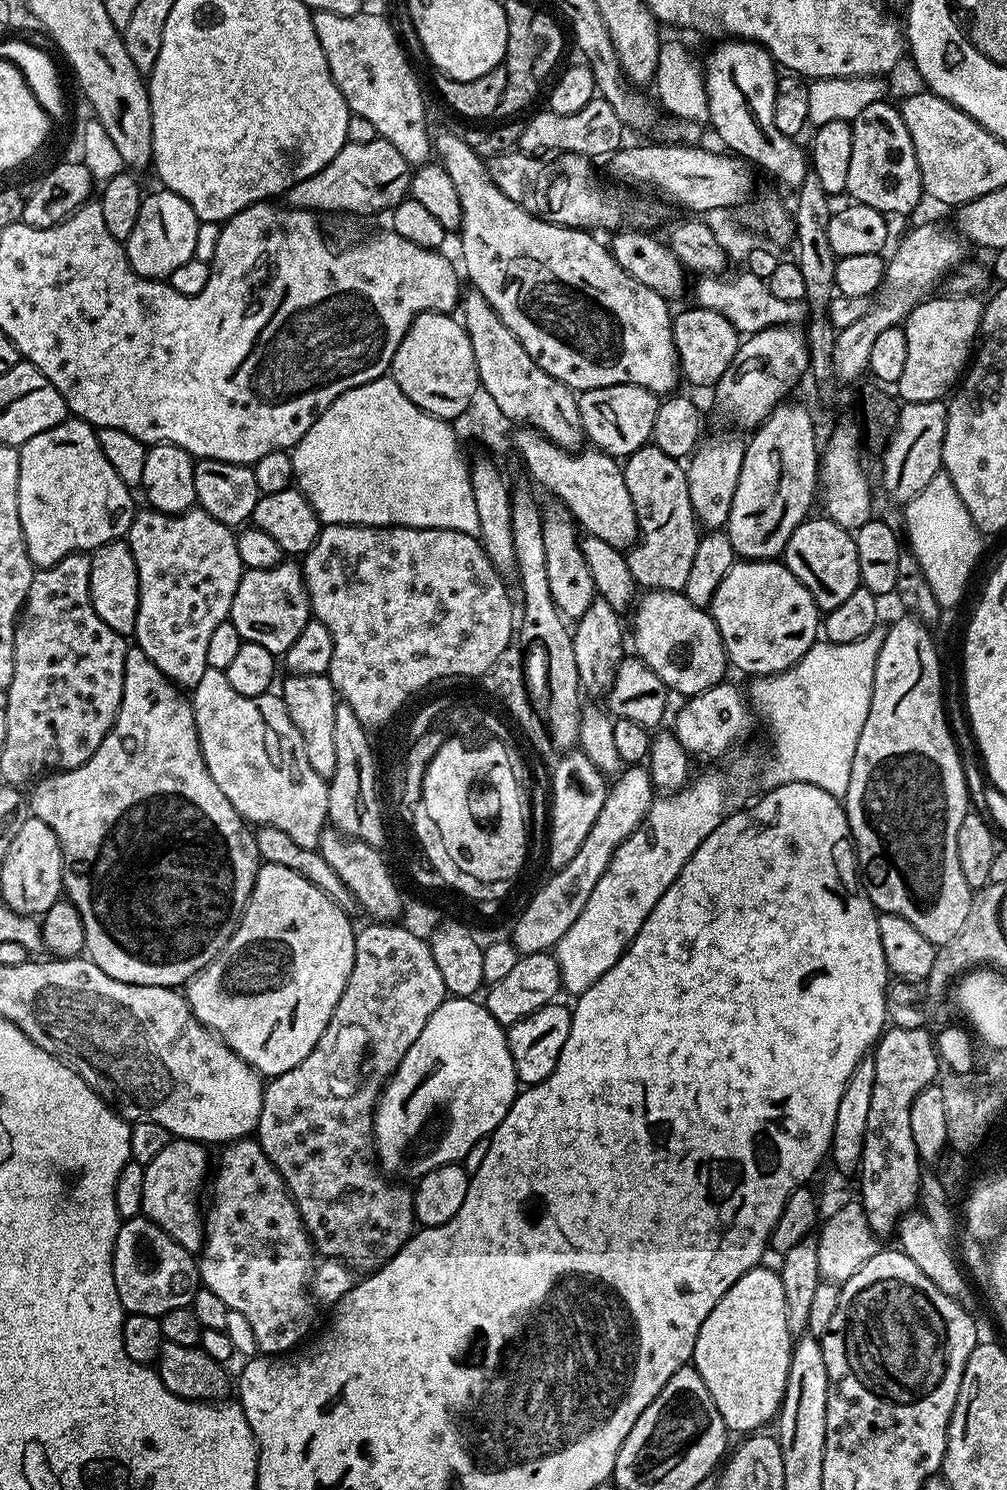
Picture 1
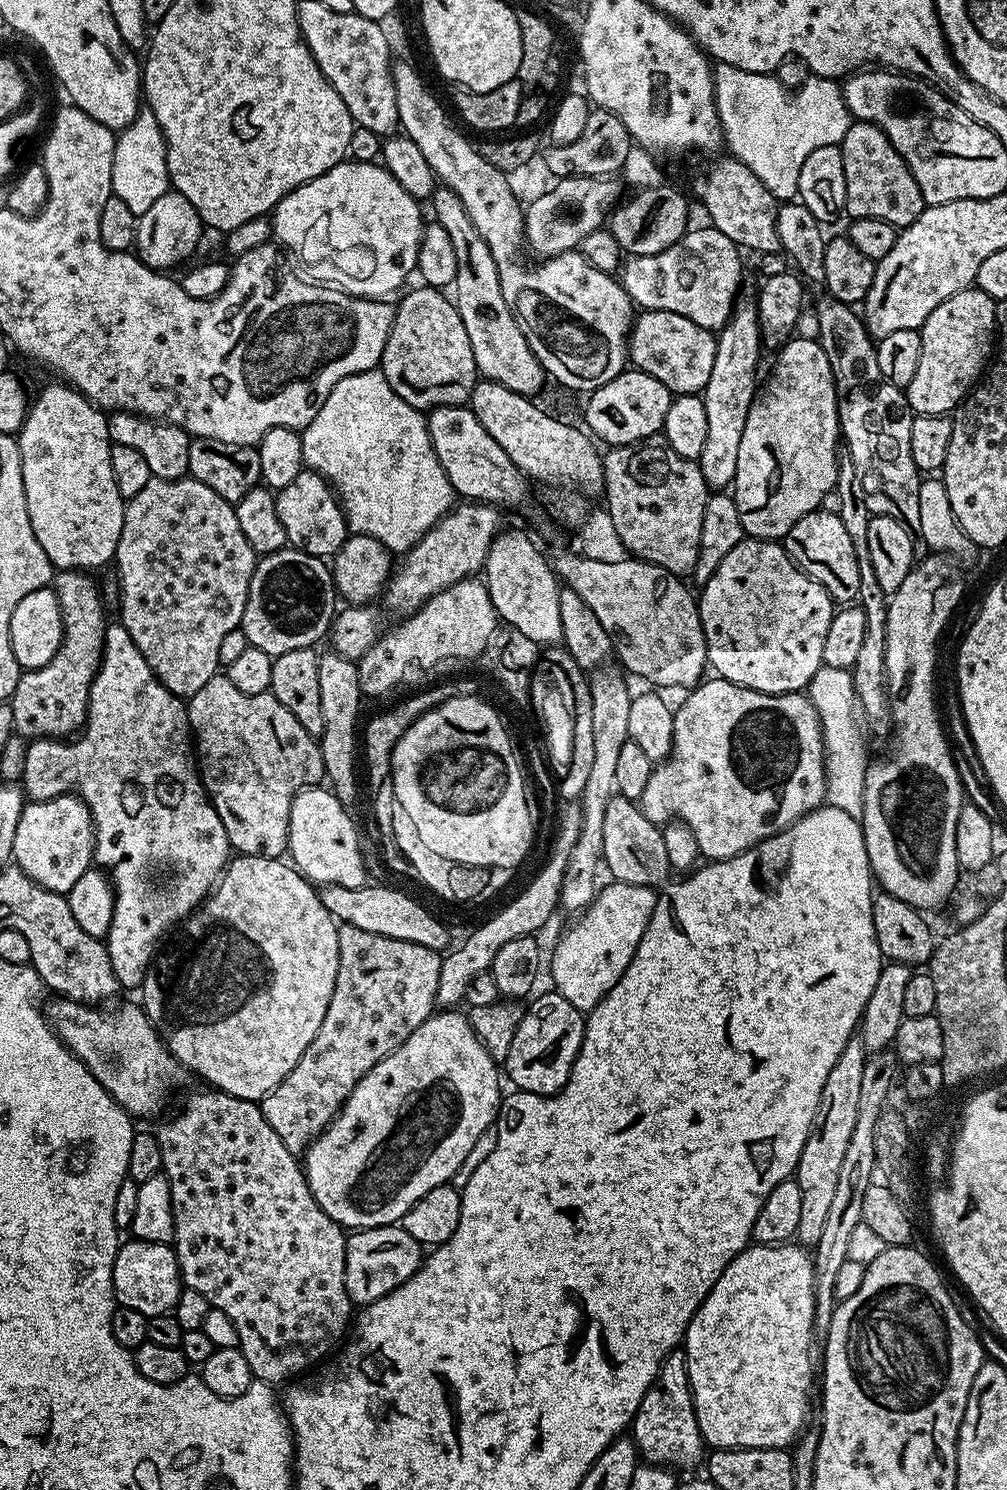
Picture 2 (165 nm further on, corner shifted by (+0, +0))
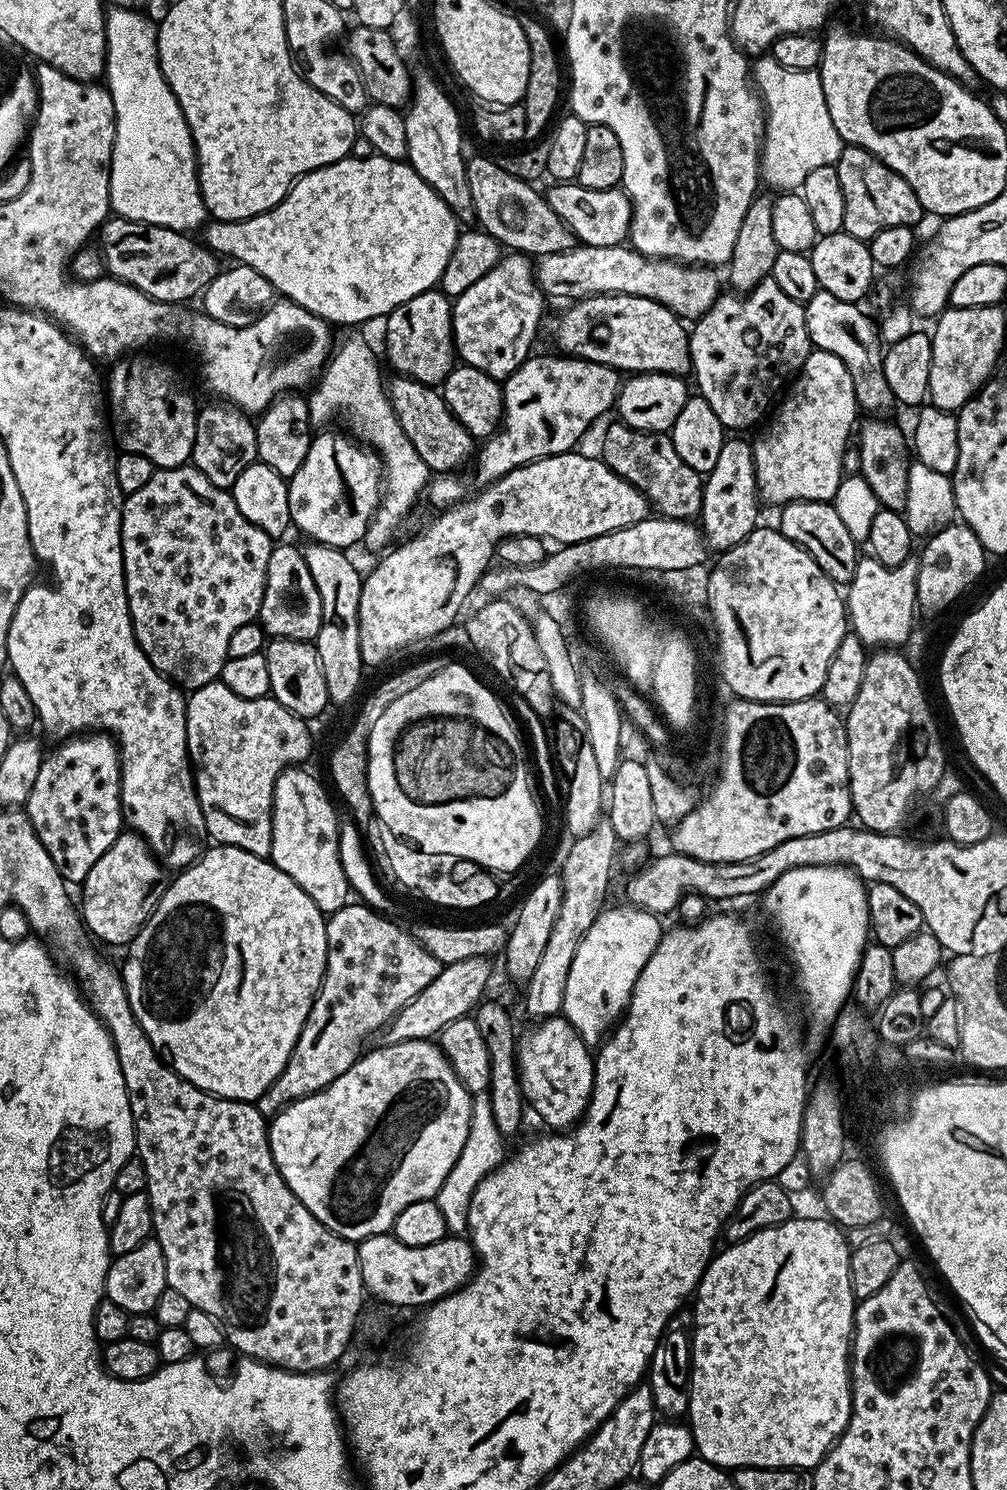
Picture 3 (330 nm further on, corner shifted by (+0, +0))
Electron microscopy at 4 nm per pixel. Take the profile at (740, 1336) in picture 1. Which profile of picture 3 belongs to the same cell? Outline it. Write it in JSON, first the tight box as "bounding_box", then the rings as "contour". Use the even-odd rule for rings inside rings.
{"bounding_box":[687,1218,858,1470],"contour":[[[793,1218],[782,1226],[756,1232],[737,1244],[728,1244],[725,1252],[713,1255],[708,1268],[696,1287],[694,1301],[694,1327],[690,1332],[692,1342],[692,1375],[688,1390],[687,1423],[692,1429],[699,1459],[709,1460],[717,1468],[794,1468],[812,1470],[835,1446],[852,1417],[852,1331],[856,1321],[858,1303],[850,1282],[850,1258],[845,1229],[831,1219],[799,1220]]]}

